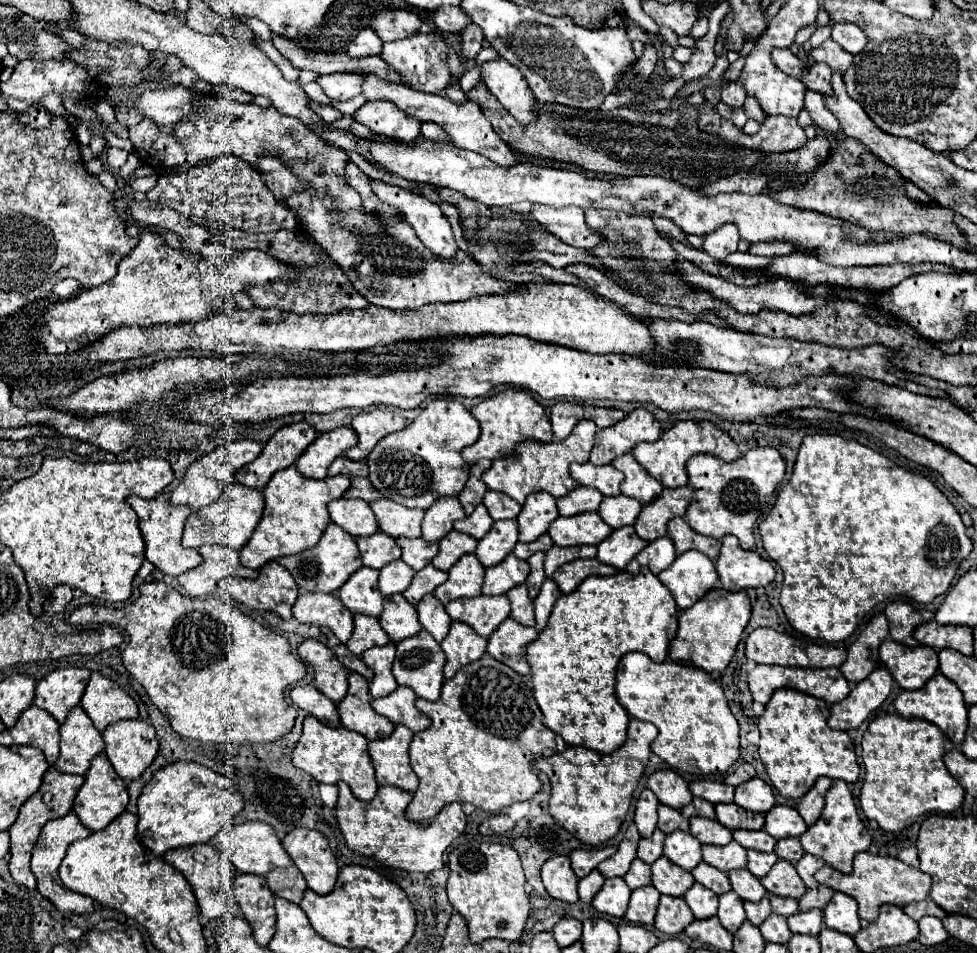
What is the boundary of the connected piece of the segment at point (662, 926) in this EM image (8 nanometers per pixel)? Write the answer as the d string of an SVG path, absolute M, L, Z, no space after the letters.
M674 896L660 898L660 906L656 912L656 922L654 922L654 926L660 932L664 932L668 936L676 936L676 934L684 932L684 928L692 920L694 920L694 914L682 898L674 898Z

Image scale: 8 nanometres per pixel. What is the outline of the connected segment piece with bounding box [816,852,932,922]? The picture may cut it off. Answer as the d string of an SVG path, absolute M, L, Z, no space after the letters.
M860 852L854 858L854 872L852 874L842 874L836 872L830 866L822 866L816 872L816 880L818 884L824 884L836 892L848 894L858 902L858 914L862 920L866 922L874 922L878 916L878 910L882 904L894 904L904 908L910 902L918 902L928 898L930 894L930 886L932 880L928 874L920 872L918 868L912 868L904 862L900 862L898 858L890 858L890 856L874 856L870 852Z

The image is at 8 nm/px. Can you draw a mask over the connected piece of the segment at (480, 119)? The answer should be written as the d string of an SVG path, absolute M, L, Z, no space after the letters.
M364 74L364 90L362 92L366 94L368 100L390 100L390 102L394 102L408 116L412 116L412 118L416 118L420 122L436 122L436 124L440 124L450 134L454 146L458 146L458 148L464 148L464 150L470 150L470 152L480 152L482 156L490 158L494 164L500 164L504 168L510 168L512 164L516 164L514 152L508 148L508 144L488 124L488 118L484 116L480 106L476 106L470 100L466 100L462 104L456 104L450 98L444 98L444 96L438 96L438 94L416 92L416 90L412 90L408 86L394 84L394 82L388 82L388 80L380 80L378 76L368 76L368 74Z

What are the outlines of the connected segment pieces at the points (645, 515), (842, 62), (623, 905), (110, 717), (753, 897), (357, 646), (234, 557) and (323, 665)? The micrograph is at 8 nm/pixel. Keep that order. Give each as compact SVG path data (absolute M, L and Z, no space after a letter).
M680 486L672 490L664 488L654 502L642 506L642 512L634 522L638 536L648 542L666 536L666 524L676 516L684 516L690 500L692 500L690 486Z
M826 40L820 48L812 48L810 56L814 62L826 62L834 72L846 72L852 64L852 54L848 54L844 48L840 48L834 40Z
M610 878L604 882L600 892L594 896L592 906L598 912L622 918L626 908L628 908L630 894L632 894L632 890L626 886L626 882L622 878Z
M100 672L90 674L86 692L82 696L82 708L100 732L112 722L138 718L136 702L116 682L104 678Z
M746 868L742 870L732 870L728 872L732 890L742 898L742 900L750 900L750 902L758 902L764 896L768 896L768 892L764 890L764 886L760 884L760 880L756 880L756 876L752 876Z
M354 614L354 632L352 632L352 638L346 642L350 652L360 656L364 650L368 650L372 646L384 646L388 642L390 642L390 638L382 630L378 618Z
M202 546L198 550L204 562L178 576L180 586L190 598L206 598L216 592L216 586L226 576L256 578L258 570L240 564L240 552L228 546Z
M304 640L298 646L298 656L310 662L316 674L316 688L334 702L340 702L348 692L348 672L336 660L336 654L318 640Z

